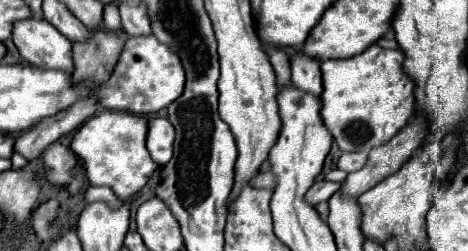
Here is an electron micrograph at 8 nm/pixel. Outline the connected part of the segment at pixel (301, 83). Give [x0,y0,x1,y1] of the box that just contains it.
[292,54,322,98]

